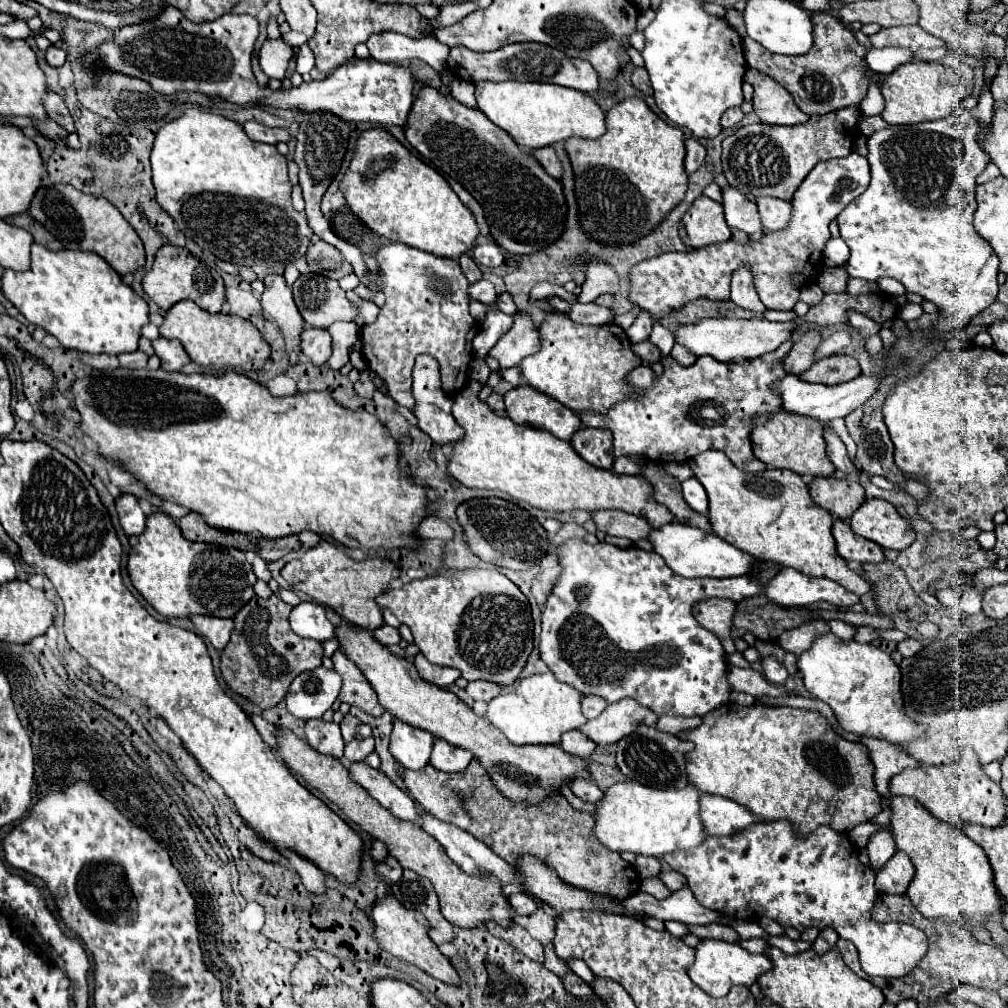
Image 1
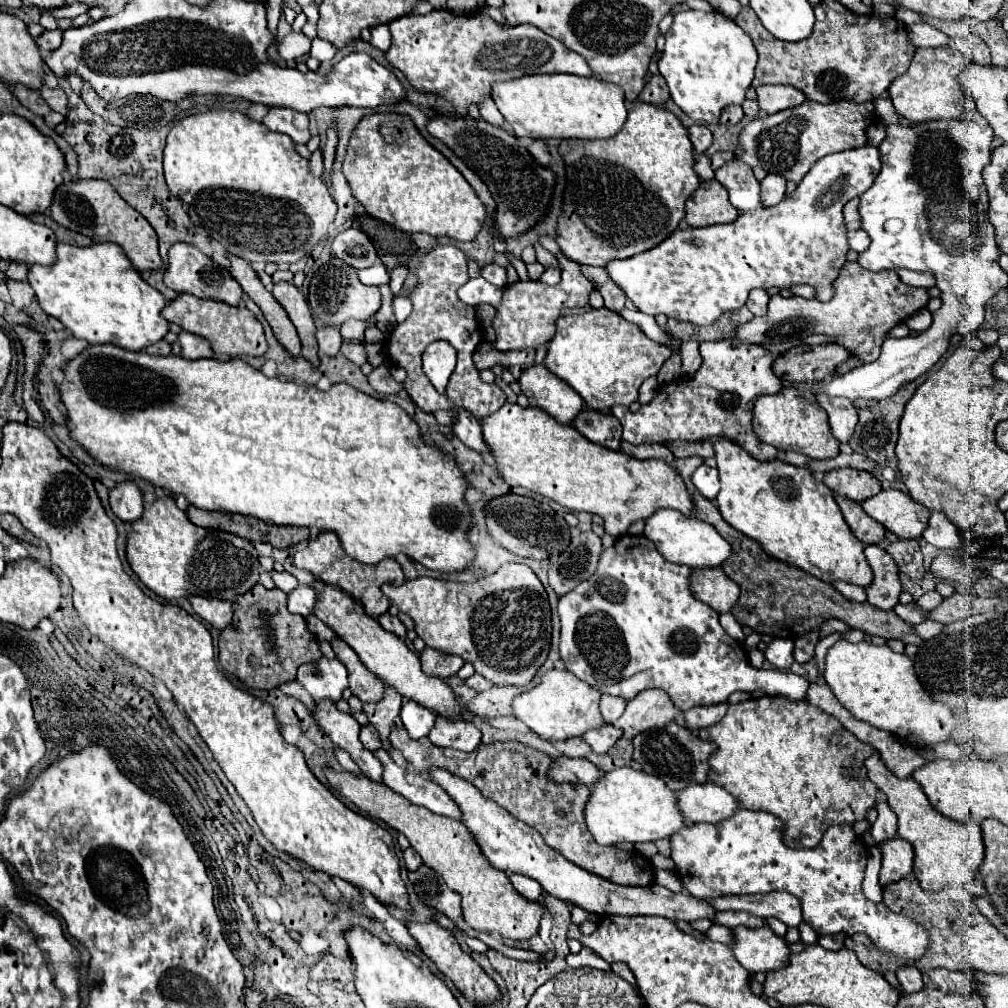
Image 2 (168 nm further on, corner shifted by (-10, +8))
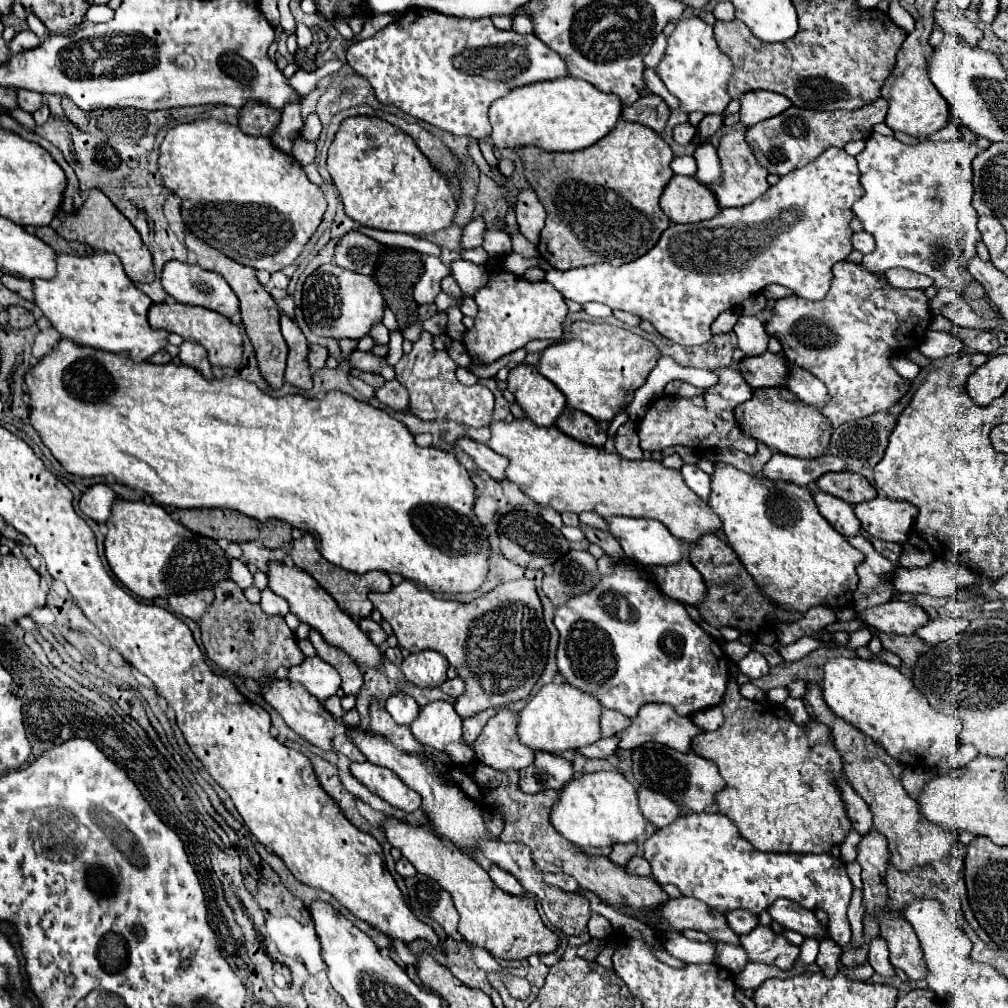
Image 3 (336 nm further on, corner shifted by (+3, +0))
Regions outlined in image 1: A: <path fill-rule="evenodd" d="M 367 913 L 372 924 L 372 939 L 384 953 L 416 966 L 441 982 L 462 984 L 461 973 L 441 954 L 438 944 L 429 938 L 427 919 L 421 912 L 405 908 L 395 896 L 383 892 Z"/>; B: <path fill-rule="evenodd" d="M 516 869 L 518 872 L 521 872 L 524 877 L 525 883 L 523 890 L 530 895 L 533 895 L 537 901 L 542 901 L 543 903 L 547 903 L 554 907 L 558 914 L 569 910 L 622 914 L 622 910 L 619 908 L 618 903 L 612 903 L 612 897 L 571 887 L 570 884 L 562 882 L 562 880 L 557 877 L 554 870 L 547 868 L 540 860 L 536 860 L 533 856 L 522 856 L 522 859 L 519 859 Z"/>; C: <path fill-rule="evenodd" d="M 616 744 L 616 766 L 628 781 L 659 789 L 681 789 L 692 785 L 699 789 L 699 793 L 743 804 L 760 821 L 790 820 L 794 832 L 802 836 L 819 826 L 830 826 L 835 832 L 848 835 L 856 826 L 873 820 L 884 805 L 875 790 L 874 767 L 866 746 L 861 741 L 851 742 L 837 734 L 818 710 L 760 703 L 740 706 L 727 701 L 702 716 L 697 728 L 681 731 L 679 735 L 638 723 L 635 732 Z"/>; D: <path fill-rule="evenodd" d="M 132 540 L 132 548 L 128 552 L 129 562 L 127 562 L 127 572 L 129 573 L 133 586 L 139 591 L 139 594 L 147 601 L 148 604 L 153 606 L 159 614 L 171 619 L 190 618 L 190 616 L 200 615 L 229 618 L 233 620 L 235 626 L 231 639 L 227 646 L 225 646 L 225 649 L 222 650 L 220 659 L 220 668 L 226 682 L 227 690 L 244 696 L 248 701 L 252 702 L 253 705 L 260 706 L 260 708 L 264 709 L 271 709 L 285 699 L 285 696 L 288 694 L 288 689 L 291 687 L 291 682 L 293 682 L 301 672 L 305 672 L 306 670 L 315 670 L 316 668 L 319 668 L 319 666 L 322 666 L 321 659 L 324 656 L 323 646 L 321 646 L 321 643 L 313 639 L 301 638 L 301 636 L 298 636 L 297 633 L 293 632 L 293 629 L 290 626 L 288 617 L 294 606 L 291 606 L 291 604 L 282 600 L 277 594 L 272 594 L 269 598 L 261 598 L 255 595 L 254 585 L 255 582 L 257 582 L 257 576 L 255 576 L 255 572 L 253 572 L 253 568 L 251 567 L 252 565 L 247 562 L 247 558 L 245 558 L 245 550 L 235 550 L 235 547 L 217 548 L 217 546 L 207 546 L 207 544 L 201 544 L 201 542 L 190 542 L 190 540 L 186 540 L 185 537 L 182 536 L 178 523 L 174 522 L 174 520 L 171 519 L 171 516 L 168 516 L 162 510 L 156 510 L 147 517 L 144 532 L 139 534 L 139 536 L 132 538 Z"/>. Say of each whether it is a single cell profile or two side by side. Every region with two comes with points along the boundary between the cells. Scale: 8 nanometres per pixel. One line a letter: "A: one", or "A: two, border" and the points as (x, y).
A: one
B: one
C: two, border (677, 737), (687, 740), (692, 745), (684, 755), (686, 778), (690, 784)
D: two, border (255, 596), (245, 603), (232, 616), (232, 619)

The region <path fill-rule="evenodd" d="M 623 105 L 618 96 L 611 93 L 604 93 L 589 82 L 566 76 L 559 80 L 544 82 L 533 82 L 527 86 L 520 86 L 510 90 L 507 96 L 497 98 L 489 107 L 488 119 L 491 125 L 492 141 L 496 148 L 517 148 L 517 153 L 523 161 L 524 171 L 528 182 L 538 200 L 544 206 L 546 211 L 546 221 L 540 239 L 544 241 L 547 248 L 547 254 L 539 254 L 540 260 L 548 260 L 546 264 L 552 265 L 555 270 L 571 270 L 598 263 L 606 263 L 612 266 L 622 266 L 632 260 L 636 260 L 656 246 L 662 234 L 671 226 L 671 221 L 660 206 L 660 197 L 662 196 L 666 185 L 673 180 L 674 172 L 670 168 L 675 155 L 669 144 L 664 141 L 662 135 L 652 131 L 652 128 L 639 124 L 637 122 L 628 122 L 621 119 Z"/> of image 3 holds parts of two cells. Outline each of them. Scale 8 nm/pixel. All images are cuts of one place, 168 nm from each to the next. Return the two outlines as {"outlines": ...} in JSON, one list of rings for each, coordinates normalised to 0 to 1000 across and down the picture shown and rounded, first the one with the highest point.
{"outlines":[[[[562,75],[506,89],[503,95],[488,101],[484,118],[492,147],[532,145],[544,151],[572,151],[604,133],[616,118],[617,107],[613,95],[599,92],[574,77]]],[[[613,118],[611,126],[607,128],[604,133],[601,133],[599,137],[593,139],[591,143],[584,145],[584,147],[572,149],[572,151],[544,151],[542,149],[537,149],[532,145],[524,145],[513,147],[513,152],[519,160],[522,177],[524,181],[526,181],[529,189],[534,193],[534,198],[538,204],[540,204],[543,212],[536,237],[542,242],[544,251],[535,252],[535,256],[538,260],[544,258],[542,262],[548,263],[551,268],[562,269],[593,261],[601,261],[610,265],[617,264],[617,262],[635,256],[635,254],[638,254],[638,252],[645,249],[646,246],[649,246],[657,232],[667,222],[665,216],[657,209],[655,195],[657,194],[661,184],[664,183],[665,179],[668,179],[668,175],[670,175],[667,167],[665,167],[665,163],[667,159],[669,159],[670,154],[664,143],[657,137],[657,134],[648,131],[647,127],[643,127],[643,125],[639,125],[639,123]]]]}

